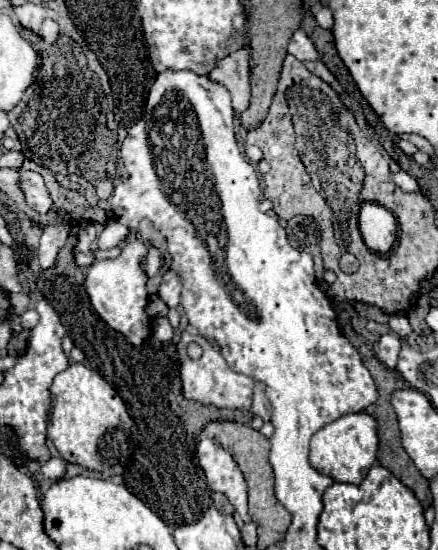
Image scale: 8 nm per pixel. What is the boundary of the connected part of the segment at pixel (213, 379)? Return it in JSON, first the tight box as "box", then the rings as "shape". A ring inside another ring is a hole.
{"box":[177,332,255,408],"shape":[[[183,332],[179,344],[177,344],[177,350],[179,350],[179,362],[181,362],[181,382],[183,382],[183,394],[185,398],[191,398],[191,400],[199,400],[201,404],[213,404],[217,408],[251,408],[251,400],[253,400],[253,386],[255,382],[245,376],[245,374],[239,374],[235,370],[231,370],[225,362],[225,358],[215,352],[211,348],[211,344],[207,342],[207,338],[203,336],[191,336],[189,332]],[[195,342],[203,348],[203,354],[201,358],[197,360],[191,360],[187,356],[187,346]]]}

